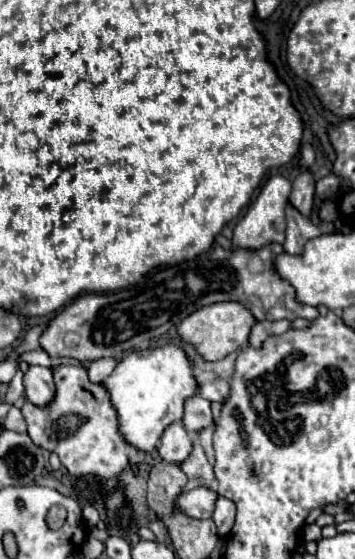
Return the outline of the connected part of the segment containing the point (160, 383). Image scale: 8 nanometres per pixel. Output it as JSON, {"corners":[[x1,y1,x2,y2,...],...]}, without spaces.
{"corners":[[175,344,131,352,117,364,103,384,111,394,113,406,117,408,123,438,127,444,143,452,155,448,169,424,181,422,185,400,195,396,199,388,193,376,193,362,187,358,185,350]]}

